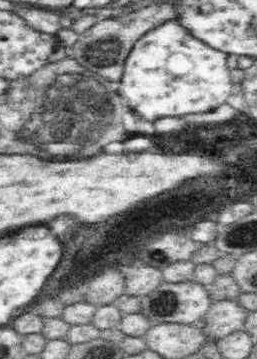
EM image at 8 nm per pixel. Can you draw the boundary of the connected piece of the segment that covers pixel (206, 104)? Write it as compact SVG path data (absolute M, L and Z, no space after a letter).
M180 18L168 19L146 32L137 42L134 42L132 51L128 53L123 64L121 80L111 81L112 90L116 90L124 102L124 107L136 112L140 118L154 122L158 118L166 116L186 116L186 114L204 114L220 104L226 102L226 98L232 94L234 82L230 77L228 68L229 54L210 48L208 44L200 42L188 31L186 23Z

